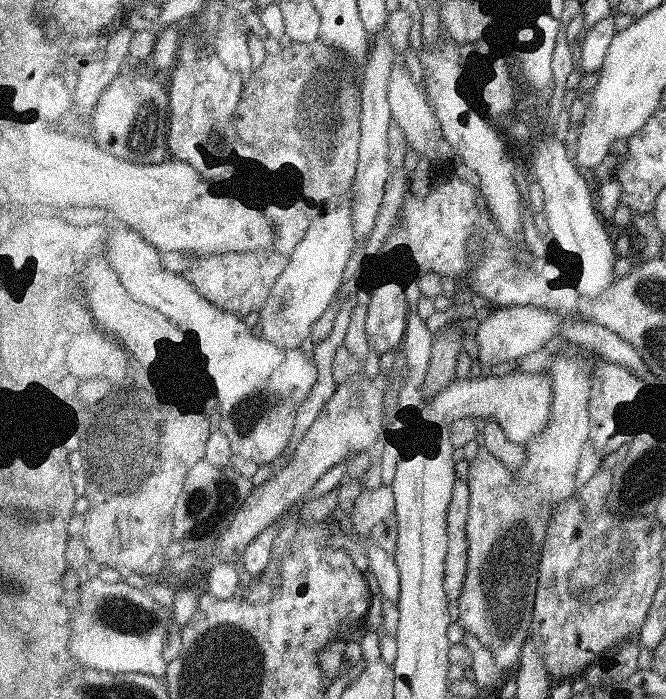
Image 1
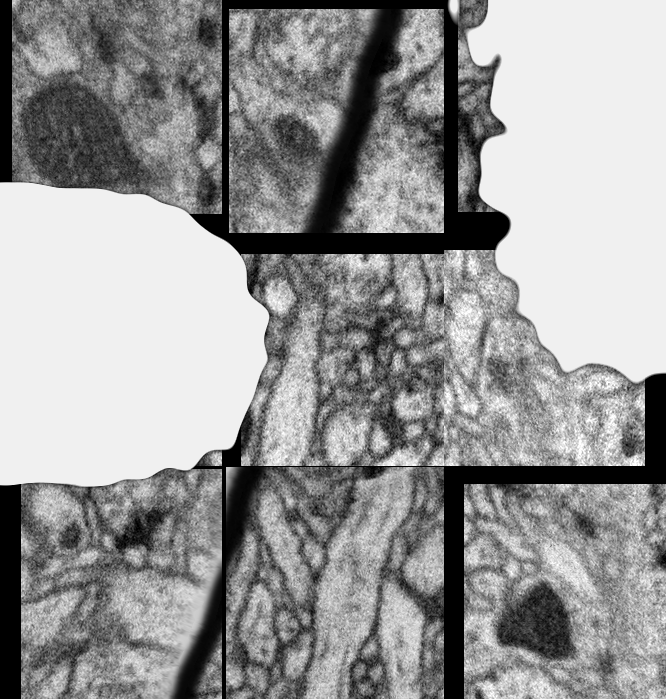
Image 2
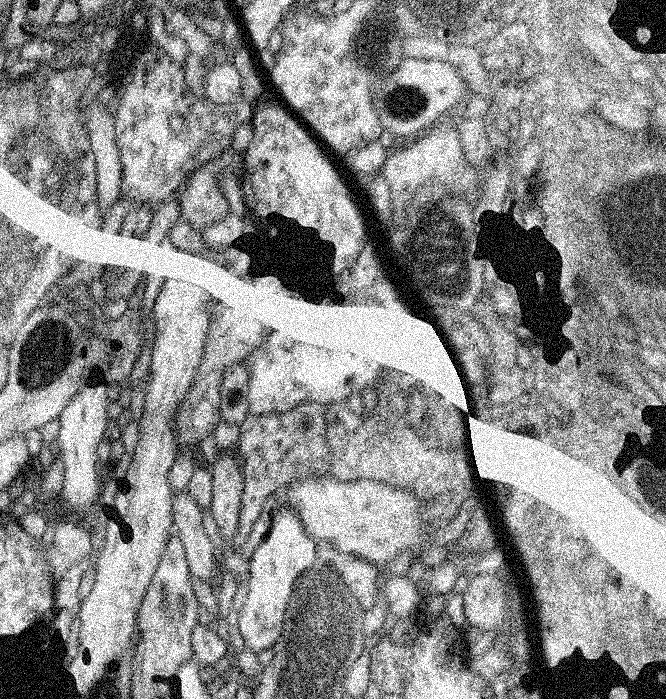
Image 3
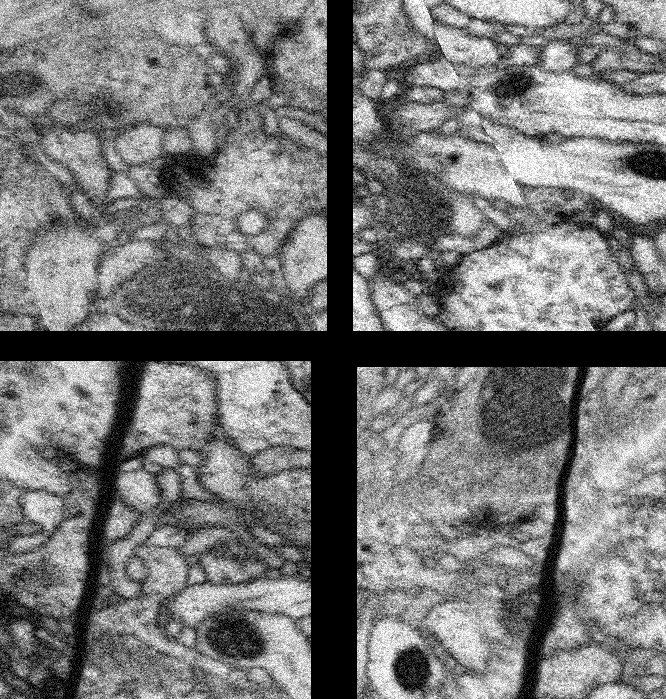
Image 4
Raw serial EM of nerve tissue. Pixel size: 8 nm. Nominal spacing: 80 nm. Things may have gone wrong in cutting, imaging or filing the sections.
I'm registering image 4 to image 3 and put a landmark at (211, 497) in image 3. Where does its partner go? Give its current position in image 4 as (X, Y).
(428, 89)

